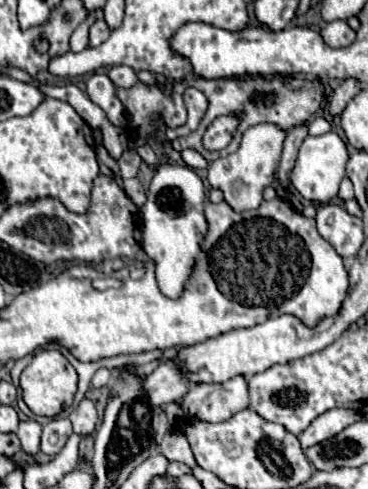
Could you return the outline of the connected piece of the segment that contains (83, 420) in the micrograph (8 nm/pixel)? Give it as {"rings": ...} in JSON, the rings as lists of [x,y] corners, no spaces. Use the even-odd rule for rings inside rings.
{"rings":[[[83,399],[79,403],[79,407],[69,417],[71,417],[71,423],[73,423],[73,431],[81,437],[93,435],[95,429],[97,429],[97,423],[99,423],[99,415],[95,411],[95,405],[89,399]]]}

